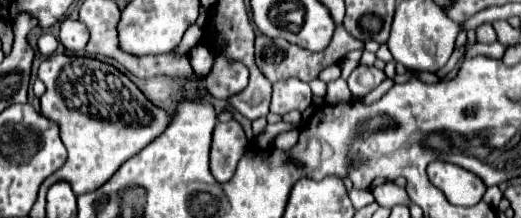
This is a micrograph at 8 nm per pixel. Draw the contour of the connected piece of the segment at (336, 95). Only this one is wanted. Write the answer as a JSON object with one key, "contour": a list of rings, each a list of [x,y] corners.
{"contour":[[[334,79],[334,81],[330,81],[330,83],[326,83],[328,85],[328,91],[326,91],[326,103],[328,105],[334,105],[334,103],[338,103],[338,101],[350,101],[352,99],[352,93],[350,93],[350,89],[348,89],[348,85],[346,85],[346,81],[344,79]]]}

